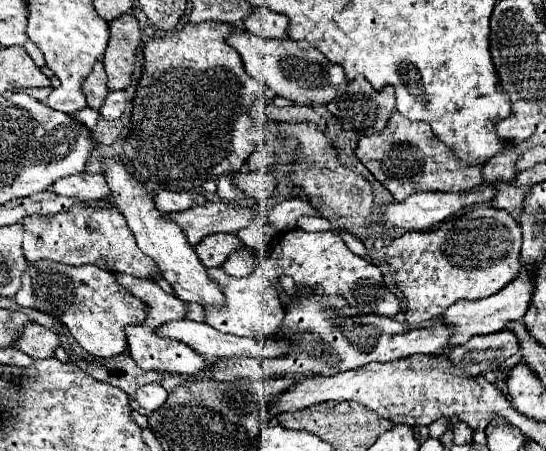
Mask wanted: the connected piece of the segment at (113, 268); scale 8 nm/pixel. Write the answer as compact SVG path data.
M73 206L73 210L51 216L29 216L23 220L23 226L23 252L29 262L55 260L69 266L95 264L113 274L129 274L141 280L155 280L155 276L161 276L157 264L149 256L139 256L135 236L117 208Z

